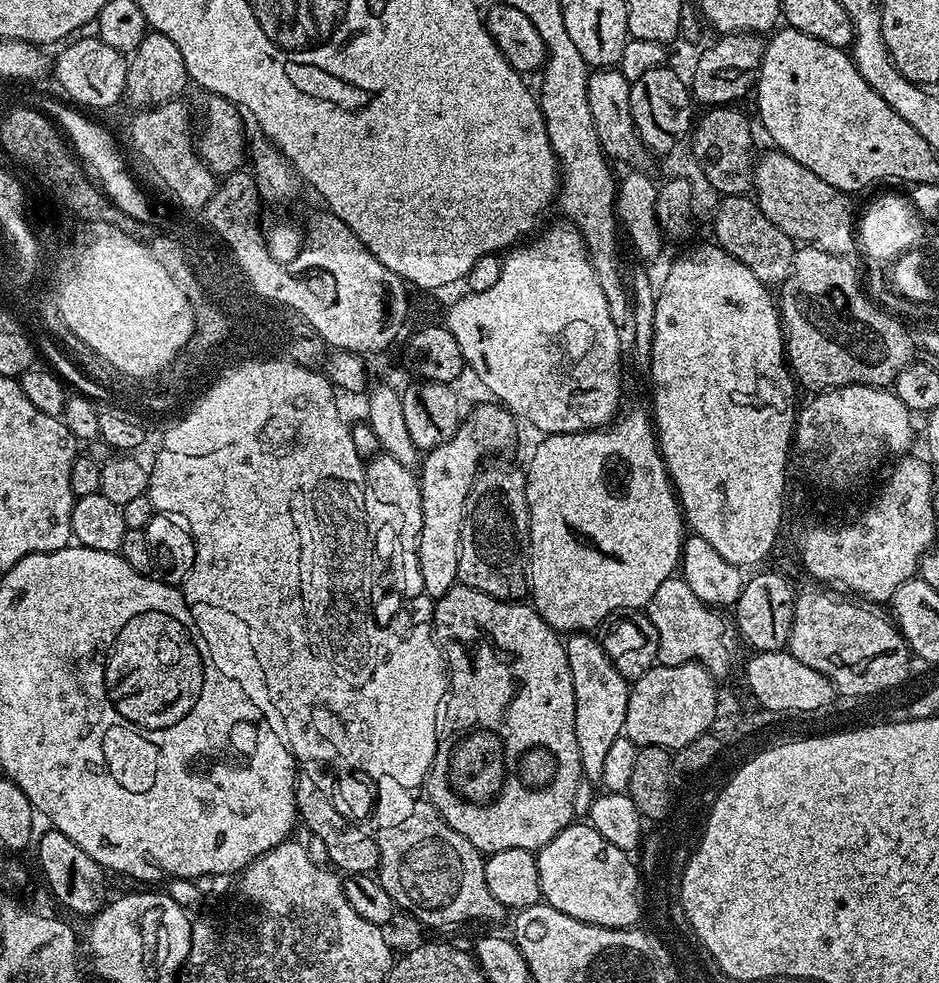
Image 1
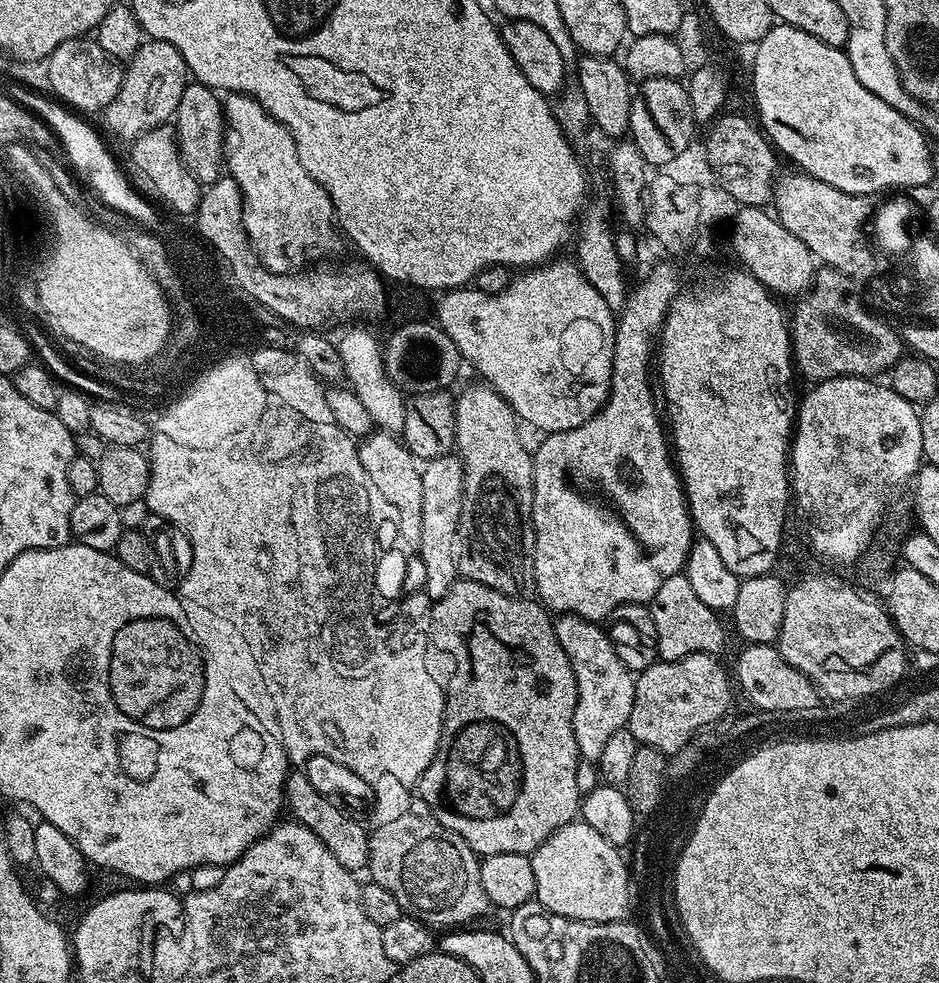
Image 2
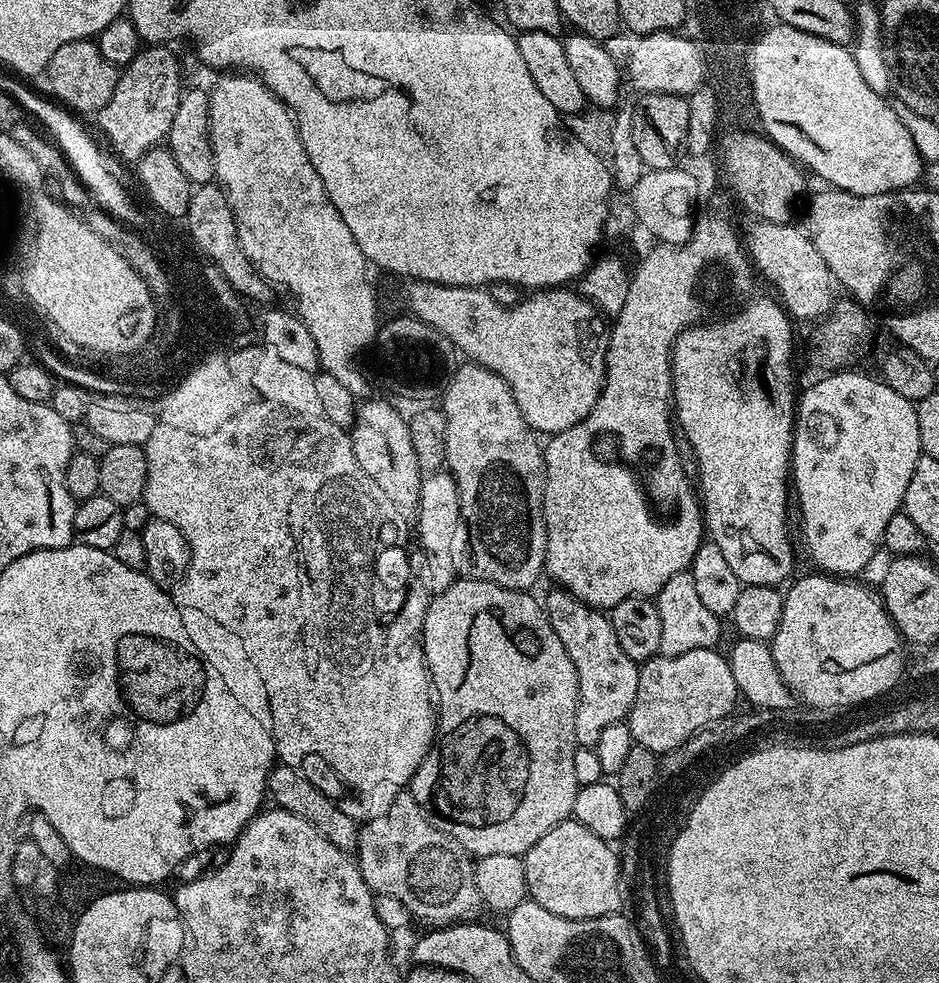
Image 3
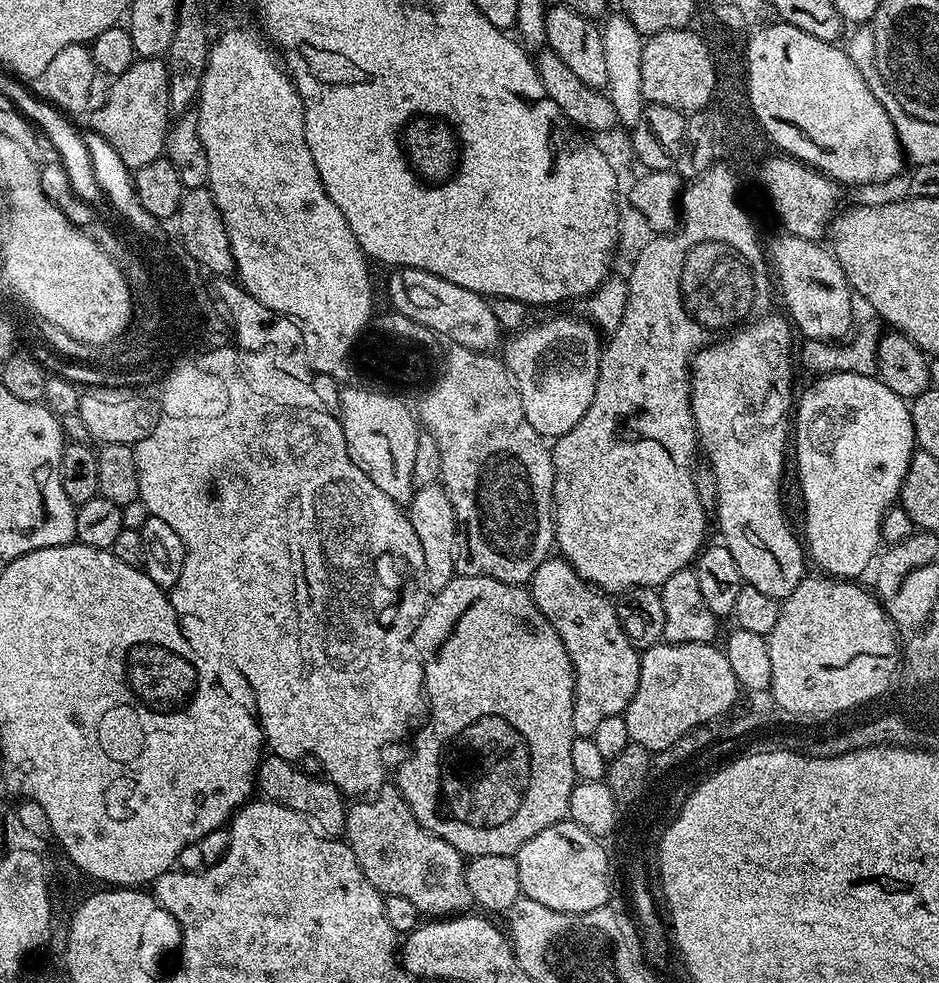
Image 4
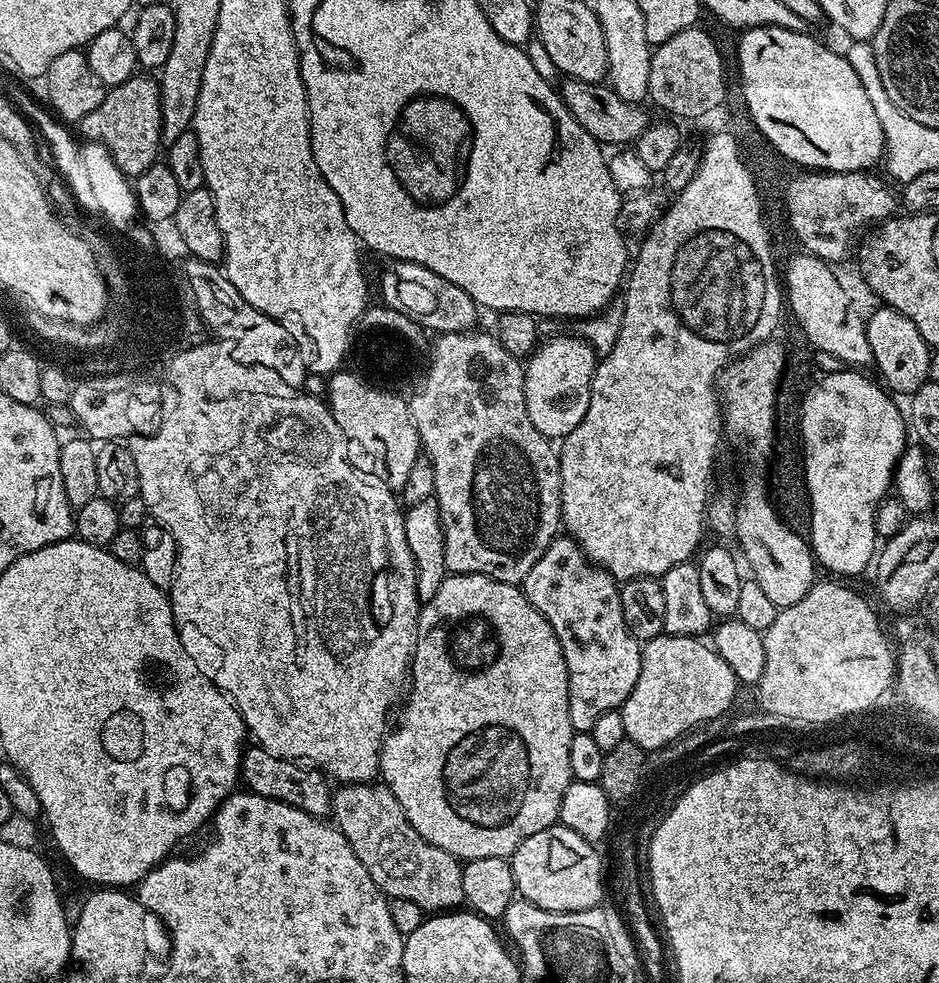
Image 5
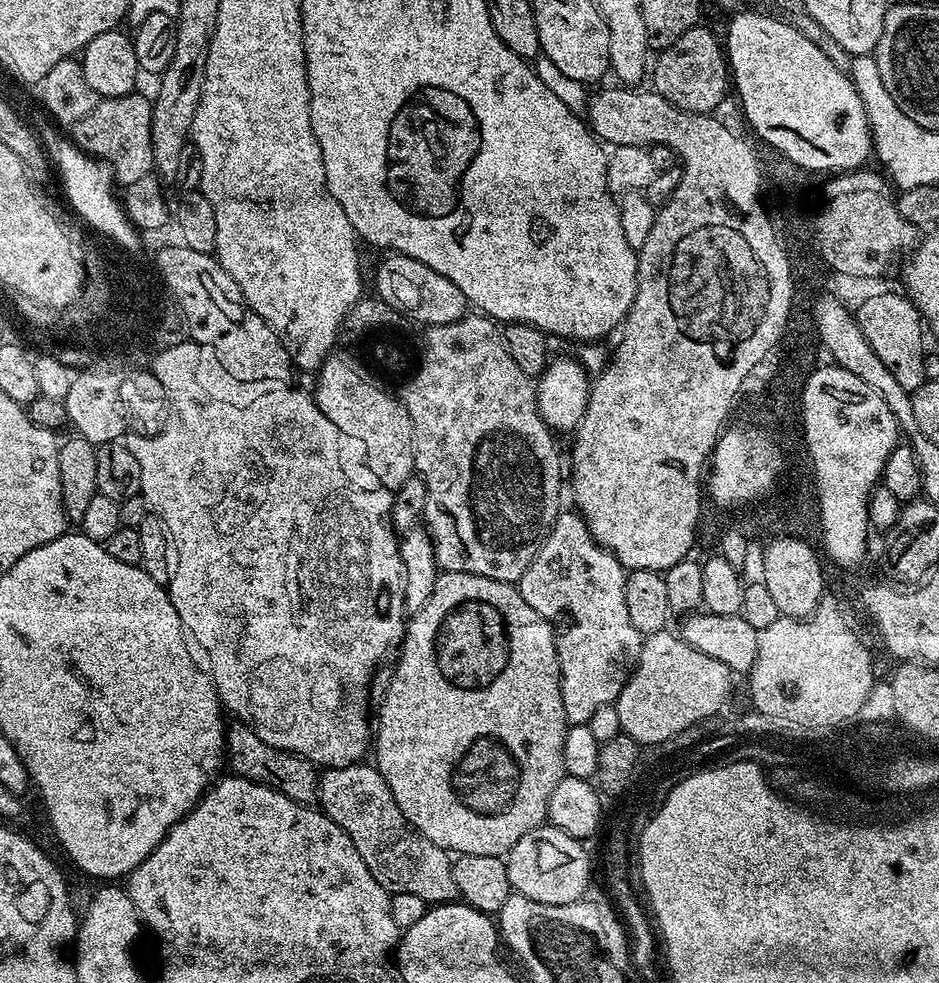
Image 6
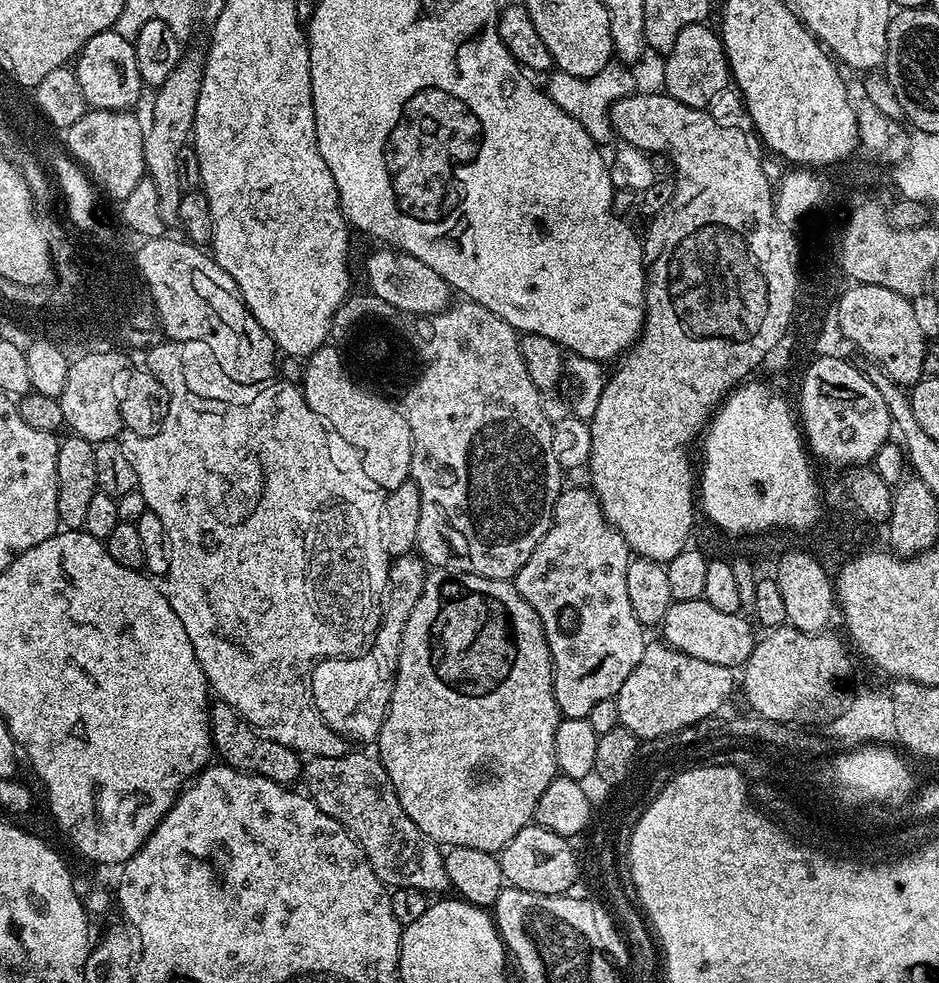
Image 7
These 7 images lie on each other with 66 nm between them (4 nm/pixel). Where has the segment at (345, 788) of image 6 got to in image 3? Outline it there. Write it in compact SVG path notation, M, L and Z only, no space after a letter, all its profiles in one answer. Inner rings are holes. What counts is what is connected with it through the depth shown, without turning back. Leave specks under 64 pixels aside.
M411 791L400 792L392 805L381 816L364 820L359 825L360 833L356 839L354 859L360 867L366 886L376 896L393 895L406 906L418 921L425 920L428 926L451 926L473 919L476 911L481 911L482 901L478 886L474 882L474 860L464 847L450 834L438 830L428 821L428 815L418 806Z

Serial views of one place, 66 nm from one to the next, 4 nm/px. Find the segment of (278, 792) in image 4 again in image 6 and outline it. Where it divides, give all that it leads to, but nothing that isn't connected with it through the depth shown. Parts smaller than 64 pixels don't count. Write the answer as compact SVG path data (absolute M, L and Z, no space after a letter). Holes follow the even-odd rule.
M232 723L227 725L224 733L224 750L227 767L232 767L229 769L235 775L246 778L250 782L270 786L299 804L312 806L317 803L320 787L317 765L303 760L300 756L295 756L293 752L283 752L280 748L262 742L258 734L254 734L254 730L247 724Z

